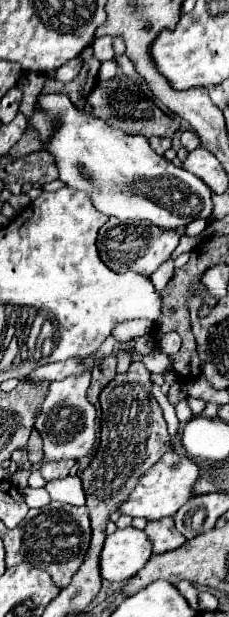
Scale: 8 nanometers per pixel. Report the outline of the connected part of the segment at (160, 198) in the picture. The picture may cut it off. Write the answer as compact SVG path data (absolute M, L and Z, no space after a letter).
M39 94L39 106L47 110L49 116L59 120L59 126L47 144L47 150L55 156L57 168L59 168L59 180L63 180L67 186L75 190L83 190L89 194L93 206L105 214L115 216L121 222L125 220L149 220L153 226L161 230L179 230L185 228L189 222L197 218L211 218L213 202L211 202L211 190L207 190L205 182L201 178L195 178L195 174L181 170L179 166L173 166L163 156L155 154L149 146L147 138L143 136L127 136L121 130L113 130L99 118L91 118L85 114L85 110L79 110L73 106L63 94Z

